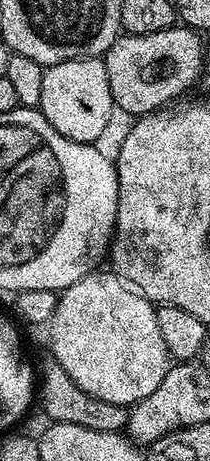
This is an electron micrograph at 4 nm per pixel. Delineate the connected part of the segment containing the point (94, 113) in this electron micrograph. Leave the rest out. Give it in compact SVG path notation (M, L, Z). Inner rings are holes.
M74 59L46 68L41 81L38 110L65 137L78 143L94 144L111 123L111 90L103 59Z

